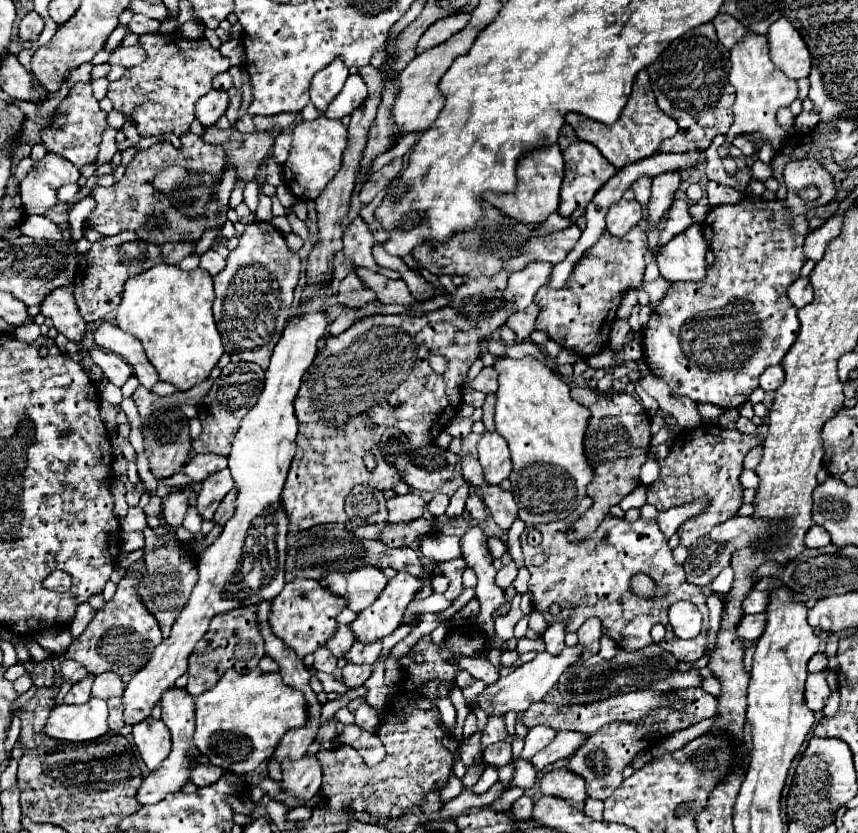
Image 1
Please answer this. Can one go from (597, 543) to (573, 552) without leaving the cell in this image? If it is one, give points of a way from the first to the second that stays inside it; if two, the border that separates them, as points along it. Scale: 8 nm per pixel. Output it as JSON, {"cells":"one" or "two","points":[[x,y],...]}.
{"cells":"one","points":[[585,545]]}

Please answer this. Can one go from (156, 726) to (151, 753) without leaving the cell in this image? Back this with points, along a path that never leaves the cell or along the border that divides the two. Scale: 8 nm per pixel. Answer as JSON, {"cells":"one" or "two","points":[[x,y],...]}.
{"cells":"one","points":[[155,740]]}

